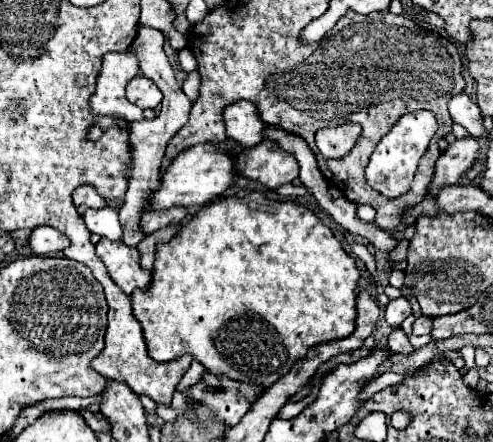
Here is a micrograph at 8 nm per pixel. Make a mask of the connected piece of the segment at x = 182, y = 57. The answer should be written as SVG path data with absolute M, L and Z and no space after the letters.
M180 50L178 52L178 60L180 60L182 70L186 70L186 72L194 72L196 70L196 58L194 58L194 54L190 50Z

